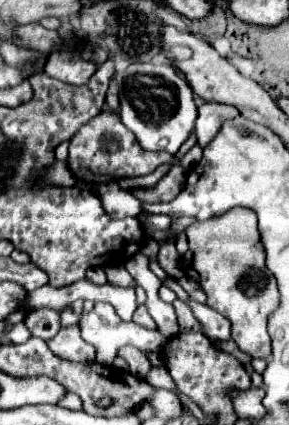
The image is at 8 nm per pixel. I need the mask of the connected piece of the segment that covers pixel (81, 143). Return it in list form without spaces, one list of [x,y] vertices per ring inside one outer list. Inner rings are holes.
[[[104,110],[90,122],[86,122],[74,140],[70,140],[70,170],[85,182],[103,183],[118,178],[132,178],[132,176],[144,176],[154,172],[160,164],[172,160],[166,152],[148,152],[144,150],[134,134],[120,122],[118,112]]]

